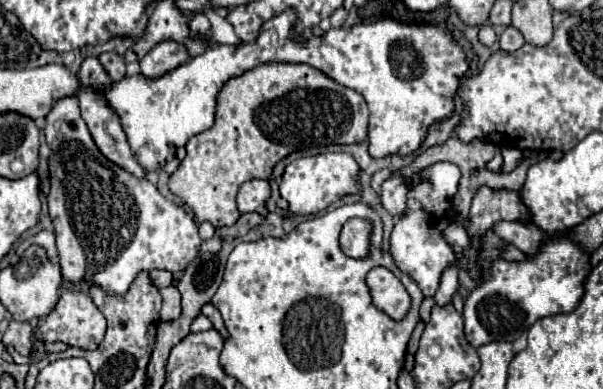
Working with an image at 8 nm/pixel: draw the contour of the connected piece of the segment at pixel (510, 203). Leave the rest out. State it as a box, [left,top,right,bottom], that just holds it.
[464,185,532,235]

